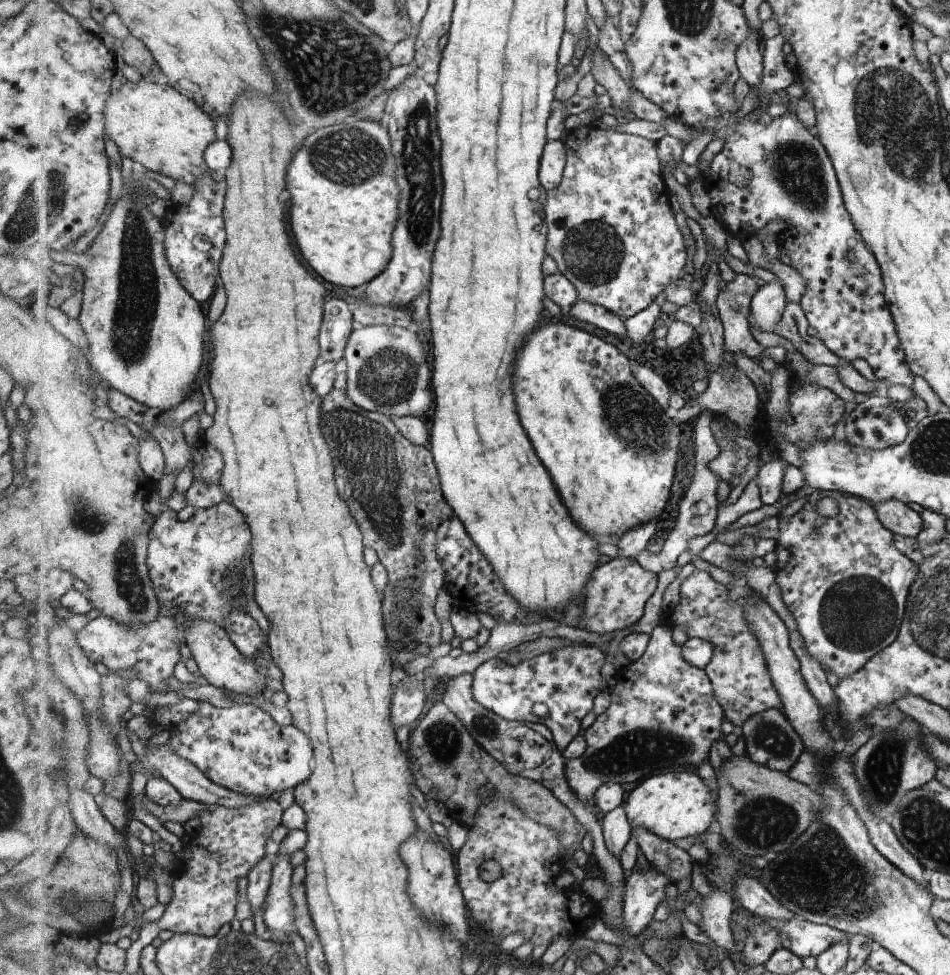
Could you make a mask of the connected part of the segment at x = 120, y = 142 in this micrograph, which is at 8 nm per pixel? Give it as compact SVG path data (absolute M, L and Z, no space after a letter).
M142 78L137 82L125 82L109 96L105 126L105 135L115 143L118 152L137 161L144 170L191 185L201 174L211 171L205 162L205 150L217 141L215 122L201 106L168 83Z

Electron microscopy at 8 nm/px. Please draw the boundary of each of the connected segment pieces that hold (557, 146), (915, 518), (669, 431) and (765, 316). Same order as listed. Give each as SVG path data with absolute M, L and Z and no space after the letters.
M549 140L548 146L545 146L540 171L540 182L548 192L561 185L567 165L568 152L565 143Z
M889 500L873 505L881 523L893 535L916 537L923 529L923 520L920 515L913 512L906 503L899 502L899 500Z
M561 324L545 325L531 334L529 342L525 344L525 348L519 354L517 374L515 374L515 394L517 394L521 424L525 426L529 438L533 438L533 444L537 446L537 452L541 454L541 460L545 462L545 466L549 466L549 472L553 474L553 480L557 482L557 488L561 490L564 504L569 508L573 519L584 530L604 541L613 534L621 538L629 530L641 526L641 524L659 520L664 516L663 510L669 504L671 488L675 484L675 473L679 468L677 460L681 460L679 450L681 450L683 428L667 416L663 406L637 381L632 371L632 362L623 352L617 350L617 346L609 344L607 340L601 340L599 336L577 330L575 326L567 326L567 324L563 324L563 326Z
M775 279L770 284L763 285L751 300L751 326L766 333L773 331L773 326L781 322L782 316L788 307L785 286Z

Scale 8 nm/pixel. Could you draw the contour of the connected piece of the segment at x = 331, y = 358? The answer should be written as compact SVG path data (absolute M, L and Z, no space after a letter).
M329 300L325 312L325 326L321 330L321 355L317 364L338 362L345 357L349 338L356 325L354 323L353 308L345 300Z

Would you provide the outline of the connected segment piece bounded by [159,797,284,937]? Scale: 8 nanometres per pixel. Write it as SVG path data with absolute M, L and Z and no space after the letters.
M275 798L255 802L241 808L228 808L222 805L207 805L200 815L201 832L198 833L199 844L195 842L190 848L191 858L186 860L187 870L175 875L173 882L173 898L166 906L163 915L159 918L159 928L177 934L197 934L201 936L217 936L225 924L230 924L237 912L237 882L239 878L248 878L257 864L265 855L265 844L270 839L273 830L282 825L284 810Z

